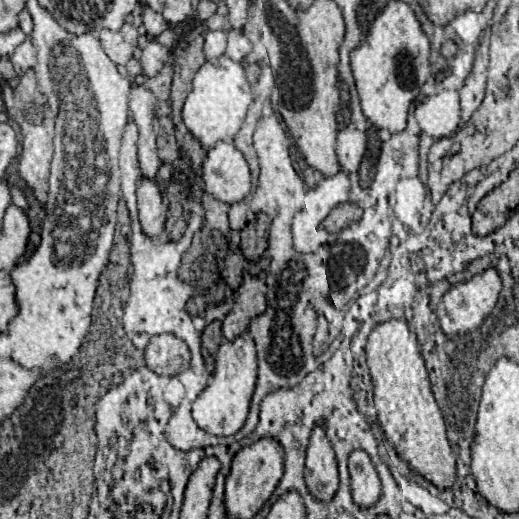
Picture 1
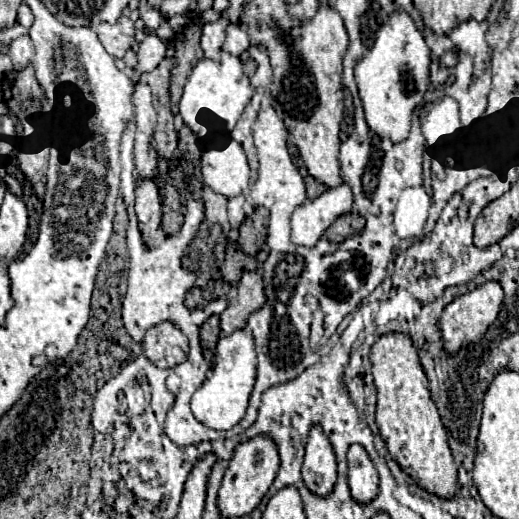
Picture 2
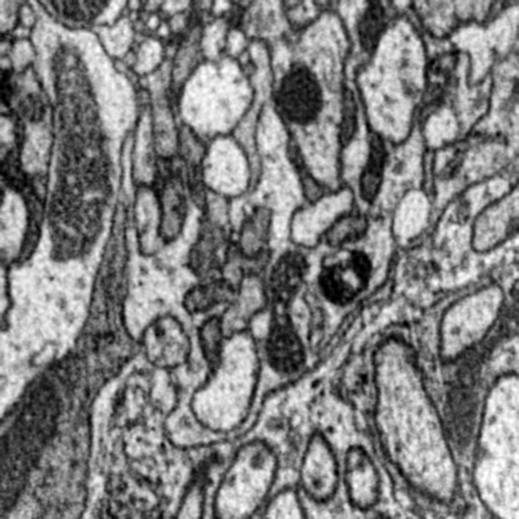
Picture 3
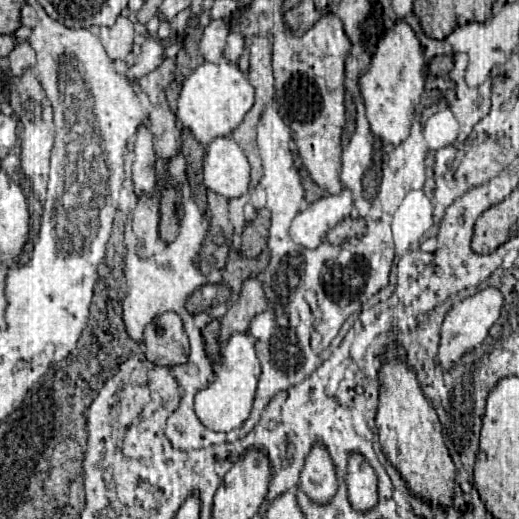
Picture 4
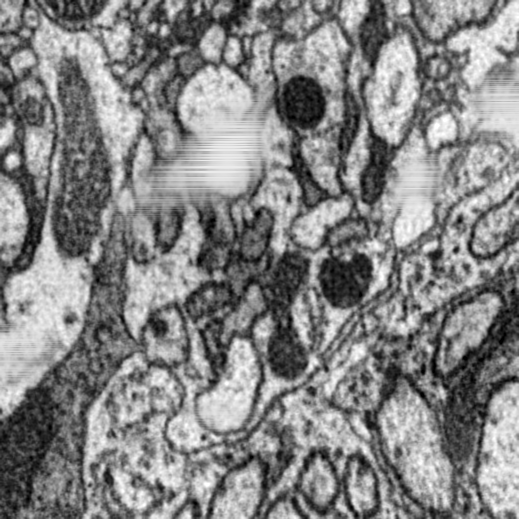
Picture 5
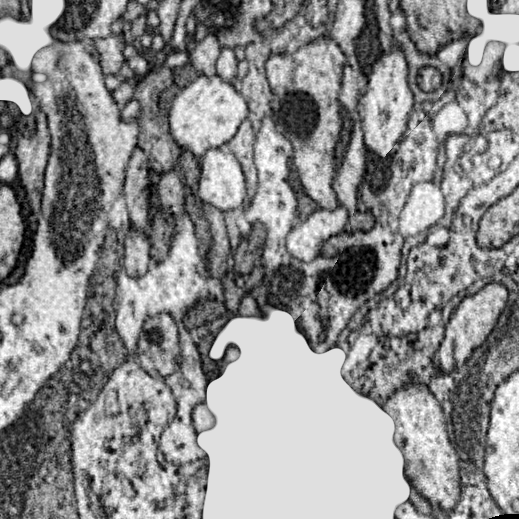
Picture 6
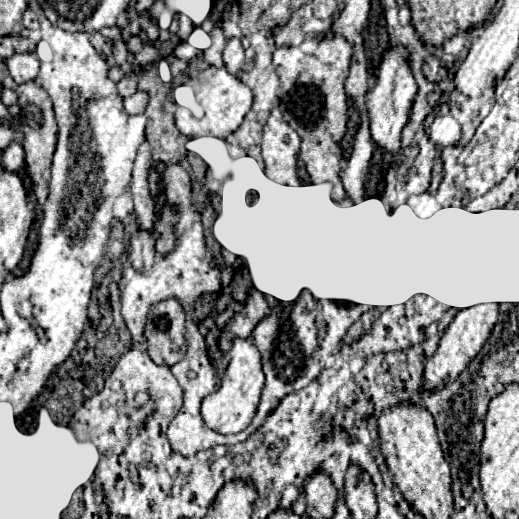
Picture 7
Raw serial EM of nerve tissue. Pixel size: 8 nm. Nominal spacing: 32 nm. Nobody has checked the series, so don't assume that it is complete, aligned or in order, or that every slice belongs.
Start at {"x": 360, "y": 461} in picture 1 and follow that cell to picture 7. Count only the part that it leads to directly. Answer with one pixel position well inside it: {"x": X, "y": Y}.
{"x": 360, "y": 495}

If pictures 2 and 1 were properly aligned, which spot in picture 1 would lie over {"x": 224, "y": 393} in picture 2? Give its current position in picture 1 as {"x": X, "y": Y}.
{"x": 226, "y": 401}

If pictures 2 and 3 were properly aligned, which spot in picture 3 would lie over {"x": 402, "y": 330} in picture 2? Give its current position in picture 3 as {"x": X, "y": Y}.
{"x": 402, "y": 330}

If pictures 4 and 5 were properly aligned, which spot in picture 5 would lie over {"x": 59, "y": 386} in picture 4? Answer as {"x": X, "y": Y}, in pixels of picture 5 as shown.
{"x": 59, "y": 386}

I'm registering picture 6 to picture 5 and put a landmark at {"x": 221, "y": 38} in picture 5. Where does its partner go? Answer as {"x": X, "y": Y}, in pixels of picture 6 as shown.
{"x": 215, "y": 48}

